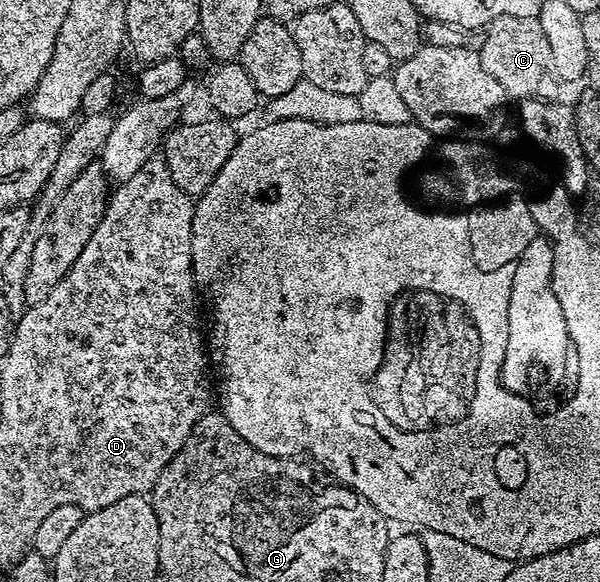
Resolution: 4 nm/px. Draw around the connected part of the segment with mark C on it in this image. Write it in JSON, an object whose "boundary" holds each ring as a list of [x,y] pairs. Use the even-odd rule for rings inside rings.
{"boundary":[[[501,16],[486,26],[485,46],[479,50],[481,66],[501,82],[512,101],[546,100],[559,102],[564,99],[564,85],[557,74],[549,41],[541,31],[538,19]]]}

